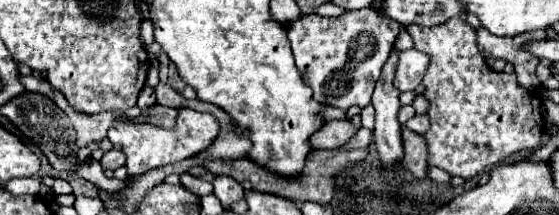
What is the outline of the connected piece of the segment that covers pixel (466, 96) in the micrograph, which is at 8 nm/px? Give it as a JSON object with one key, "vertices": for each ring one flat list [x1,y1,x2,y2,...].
{"vertices":[[457,16,439,28,417,28,417,24,407,26,407,32,413,36,415,48,425,52,431,58,431,64,425,72,423,84,425,84,425,98,429,100,429,112,431,128,425,134,427,146,429,146,429,164,447,170,451,176,461,178,473,178,479,172,483,172,487,166,495,166,497,162,509,158,511,154,519,150,535,150,541,146,543,138,543,100,523,88,517,82,517,74,505,74,495,72,485,64,485,58,481,56,477,48,477,30,467,24,463,16]]}

